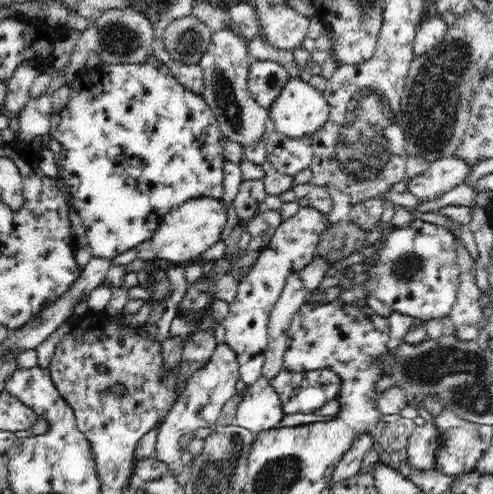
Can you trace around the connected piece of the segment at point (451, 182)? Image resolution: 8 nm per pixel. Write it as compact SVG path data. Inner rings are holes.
M454 156L441 158L429 163L424 172L408 175L404 180L405 192L412 194L418 203L440 198L442 194L462 184L471 168Z

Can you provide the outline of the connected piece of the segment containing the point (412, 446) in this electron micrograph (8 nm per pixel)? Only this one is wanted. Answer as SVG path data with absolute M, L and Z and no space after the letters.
M426 422L412 431L407 438L406 454L409 463L416 469L432 469L437 449L437 430L433 422Z

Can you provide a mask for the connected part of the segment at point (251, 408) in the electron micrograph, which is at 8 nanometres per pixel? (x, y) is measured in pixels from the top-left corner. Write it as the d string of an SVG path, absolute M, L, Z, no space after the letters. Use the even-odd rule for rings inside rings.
M261 377L255 384L248 386L247 391L243 394L236 408L234 424L258 434L260 431L280 426L282 415L283 410L278 393L274 391L270 382Z

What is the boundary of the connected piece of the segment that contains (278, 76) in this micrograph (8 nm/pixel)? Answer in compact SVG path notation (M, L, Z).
M255 60L247 74L247 90L260 106L267 109L290 78L290 71L281 64L271 60Z

